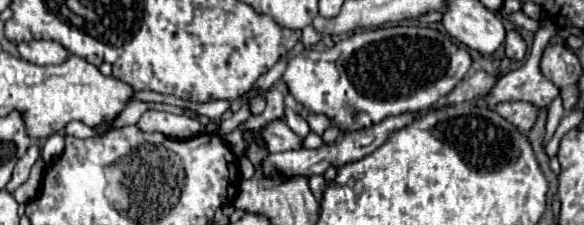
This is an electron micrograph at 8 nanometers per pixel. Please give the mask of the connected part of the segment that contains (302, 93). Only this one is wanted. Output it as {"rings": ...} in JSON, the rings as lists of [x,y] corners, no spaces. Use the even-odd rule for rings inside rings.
{"rings":[[[396,25],[354,33],[326,51],[304,49],[290,59],[282,79],[298,103],[310,113],[326,115],[346,133],[400,113],[430,109],[462,81],[470,65],[470,53],[438,29]],[[354,111],[356,117],[352,117]]]}

